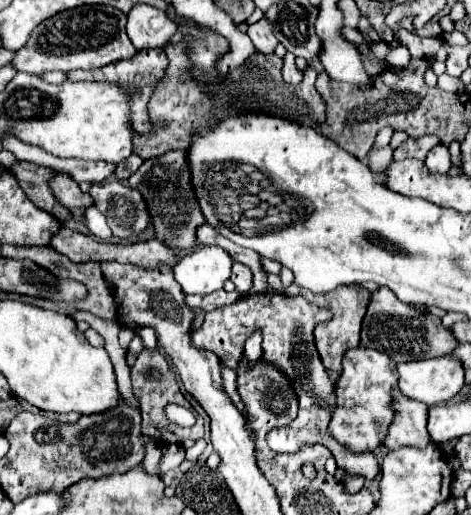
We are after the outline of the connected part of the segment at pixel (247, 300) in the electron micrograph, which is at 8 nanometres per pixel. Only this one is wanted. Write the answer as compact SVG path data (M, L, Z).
M256 293L256 295L242 295L232 305L214 309L206 313L204 323L198 331L190 333L190 341L196 349L206 349L216 353L224 367L236 369L238 361L242 359L244 343L254 331L262 331L262 359L278 367L292 383L296 397L298 397L298 417L284 429L274 429L268 435L268 443L278 453L293 453L304 443L321 443L328 447L338 463L340 469L346 469L350 475L364 475L374 479L380 471L380 465L372 453L354 453L348 447L340 445L330 433L328 423L332 411L336 409L336 395L334 383L328 377L326 367L318 355L314 345L314 327L324 323L332 317L330 311L306 301L304 297L288 297L282 293Z

